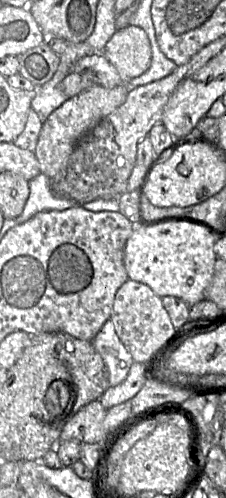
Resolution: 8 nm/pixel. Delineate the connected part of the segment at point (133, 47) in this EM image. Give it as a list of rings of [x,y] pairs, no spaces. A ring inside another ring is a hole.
[[[137,26],[117,30],[101,52],[124,82],[142,75],[151,65],[152,51],[146,32]]]

